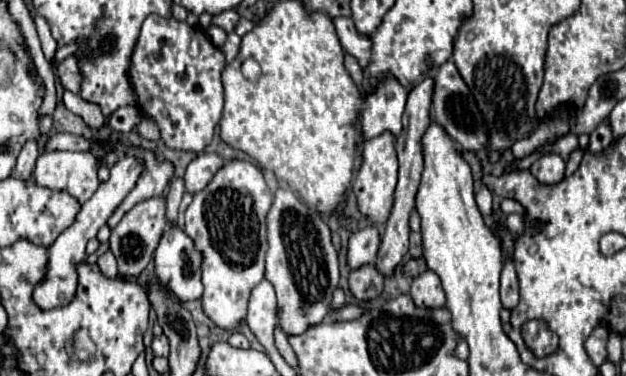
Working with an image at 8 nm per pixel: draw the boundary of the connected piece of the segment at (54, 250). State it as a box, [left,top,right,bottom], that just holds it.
[33,155,143,309]

